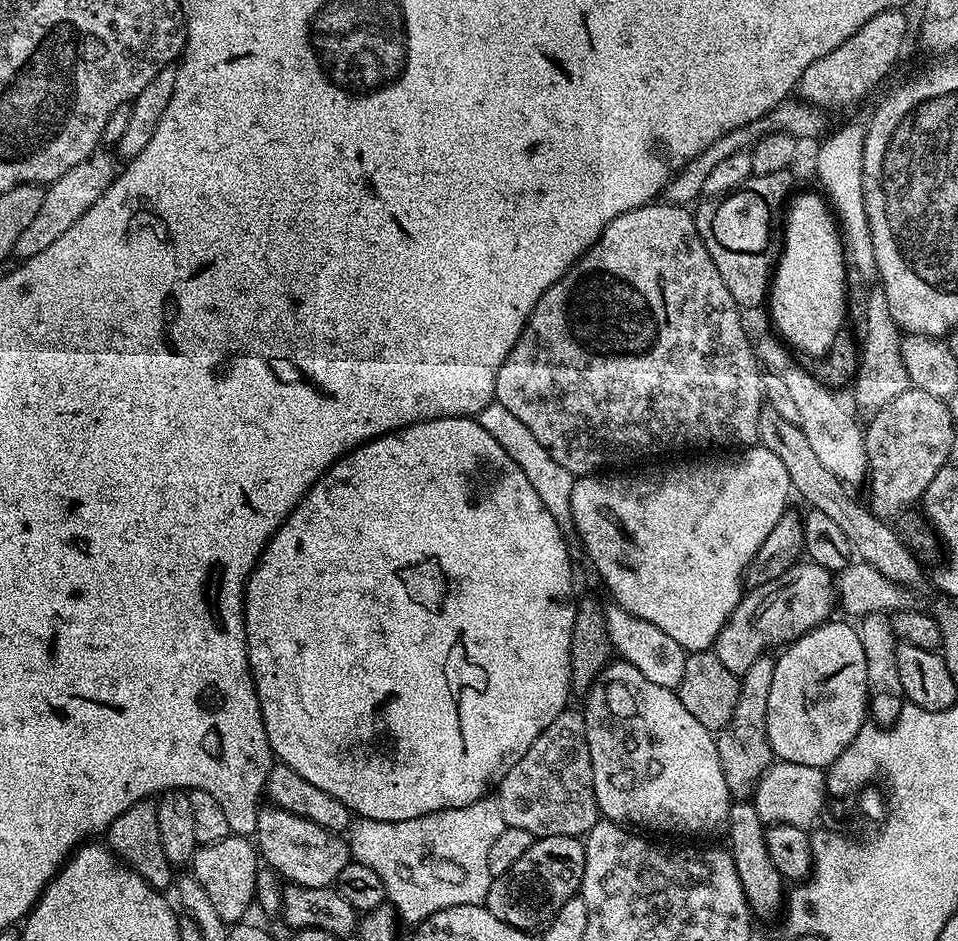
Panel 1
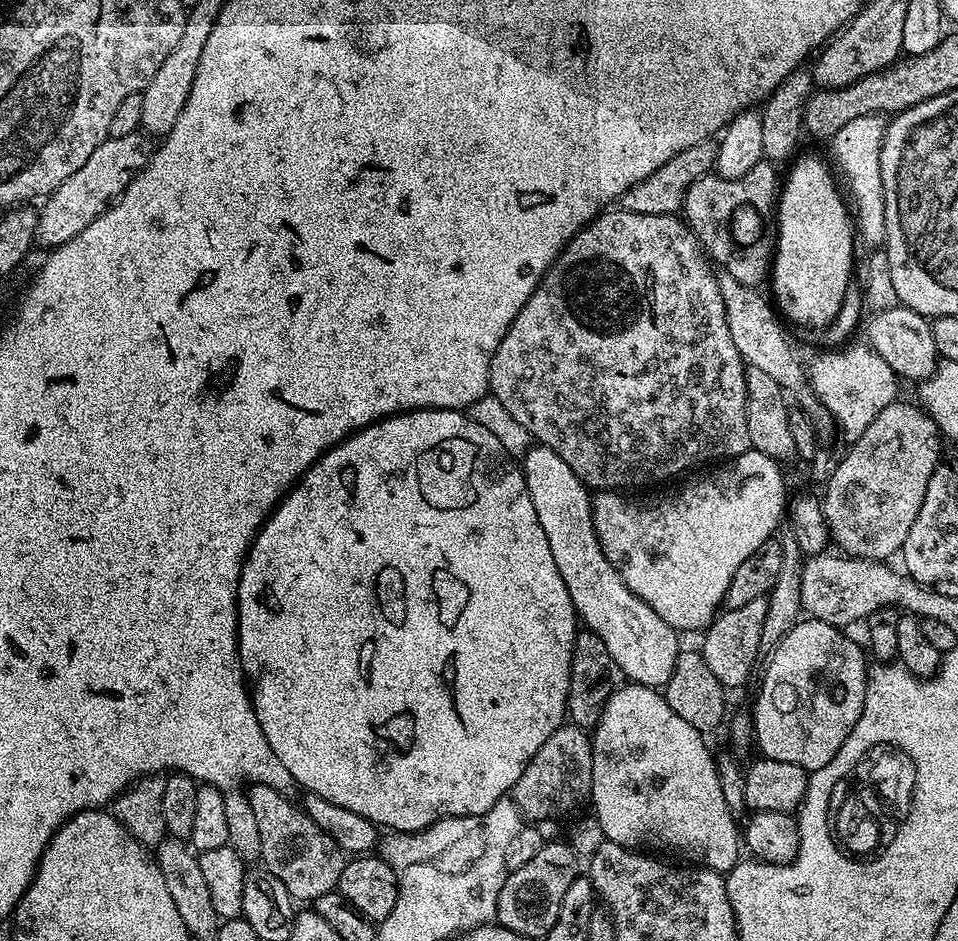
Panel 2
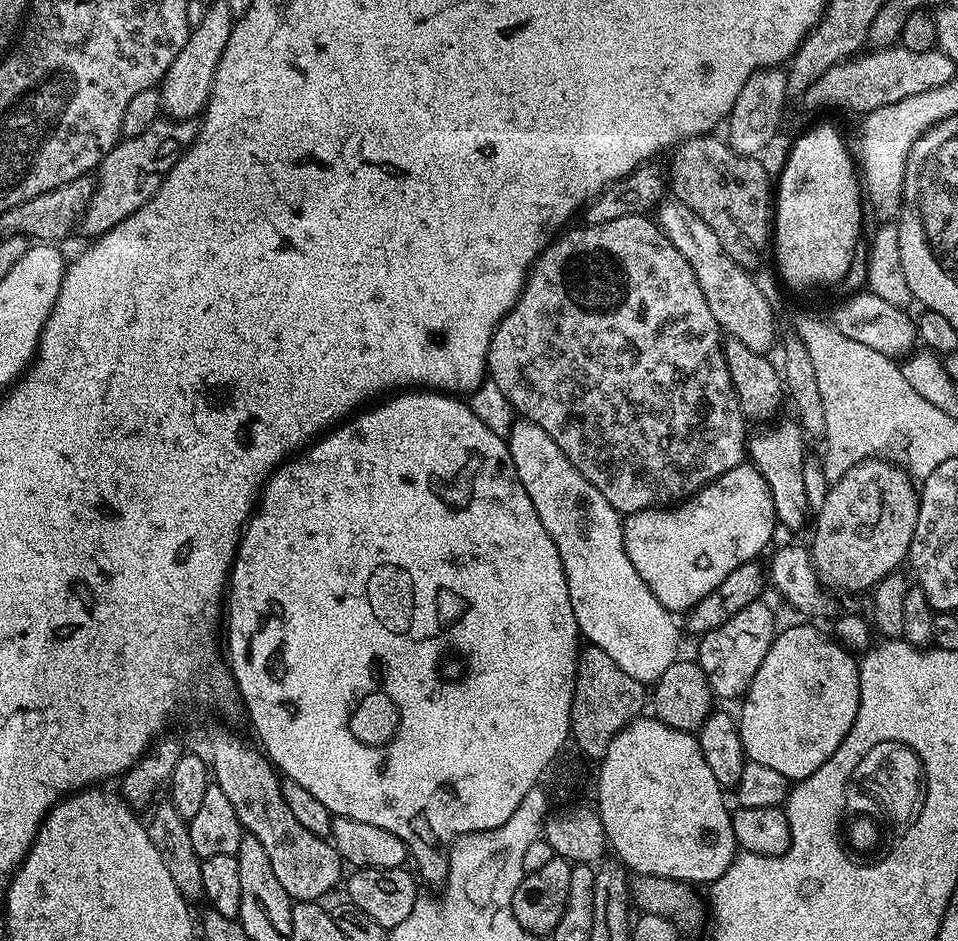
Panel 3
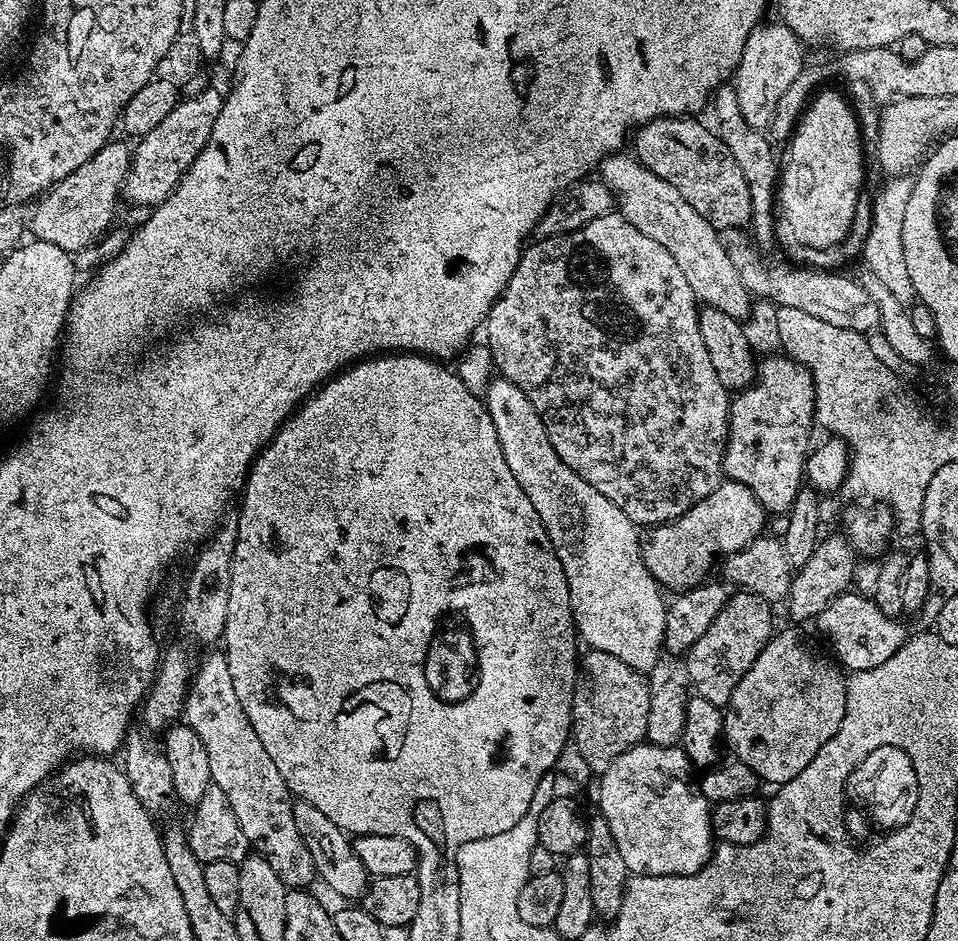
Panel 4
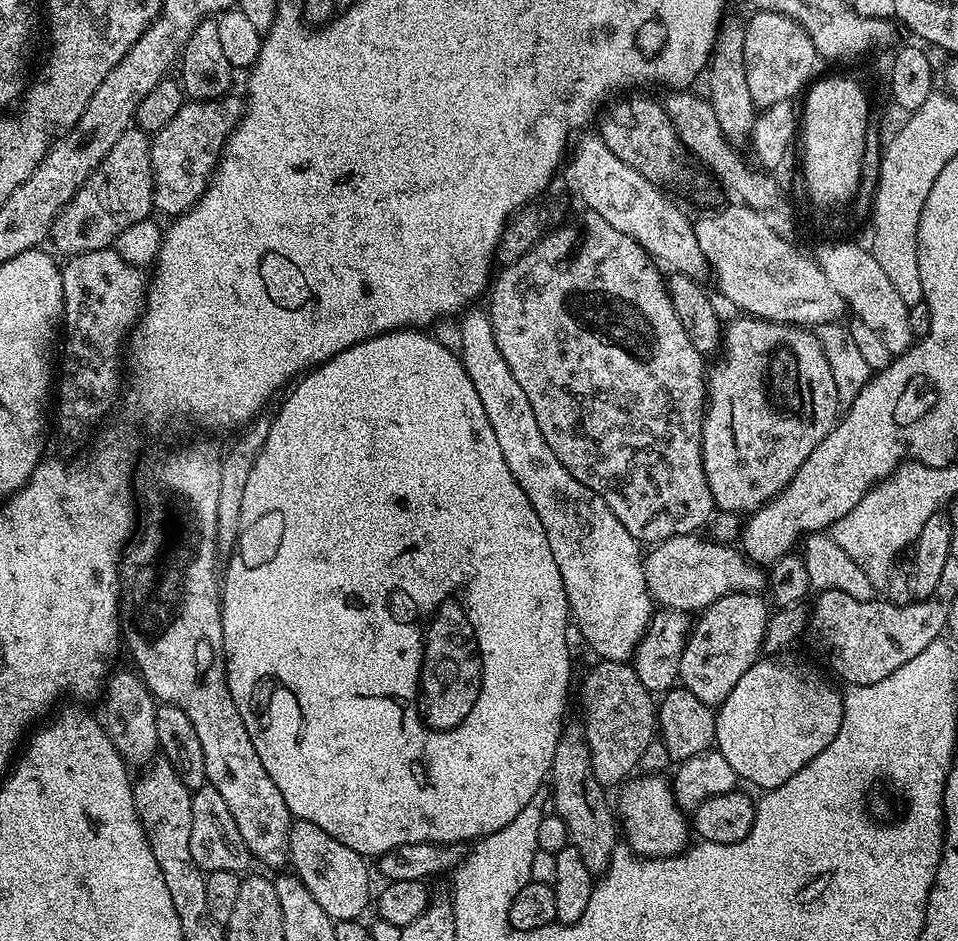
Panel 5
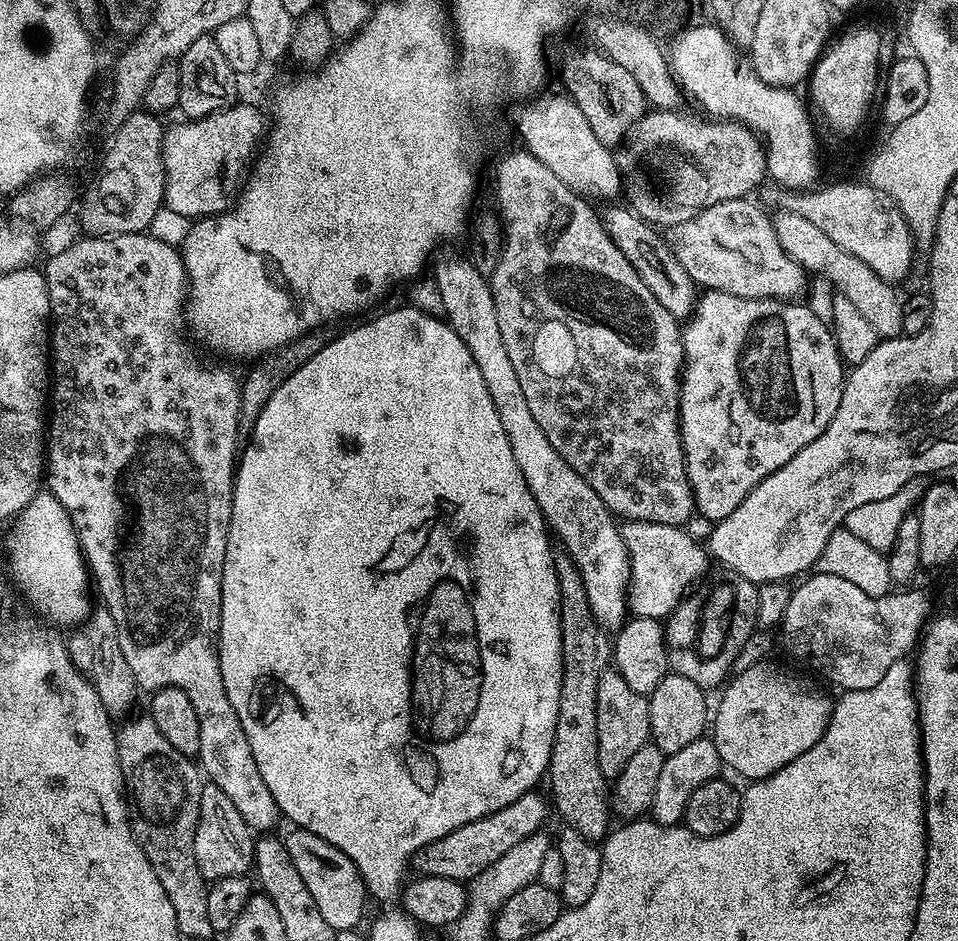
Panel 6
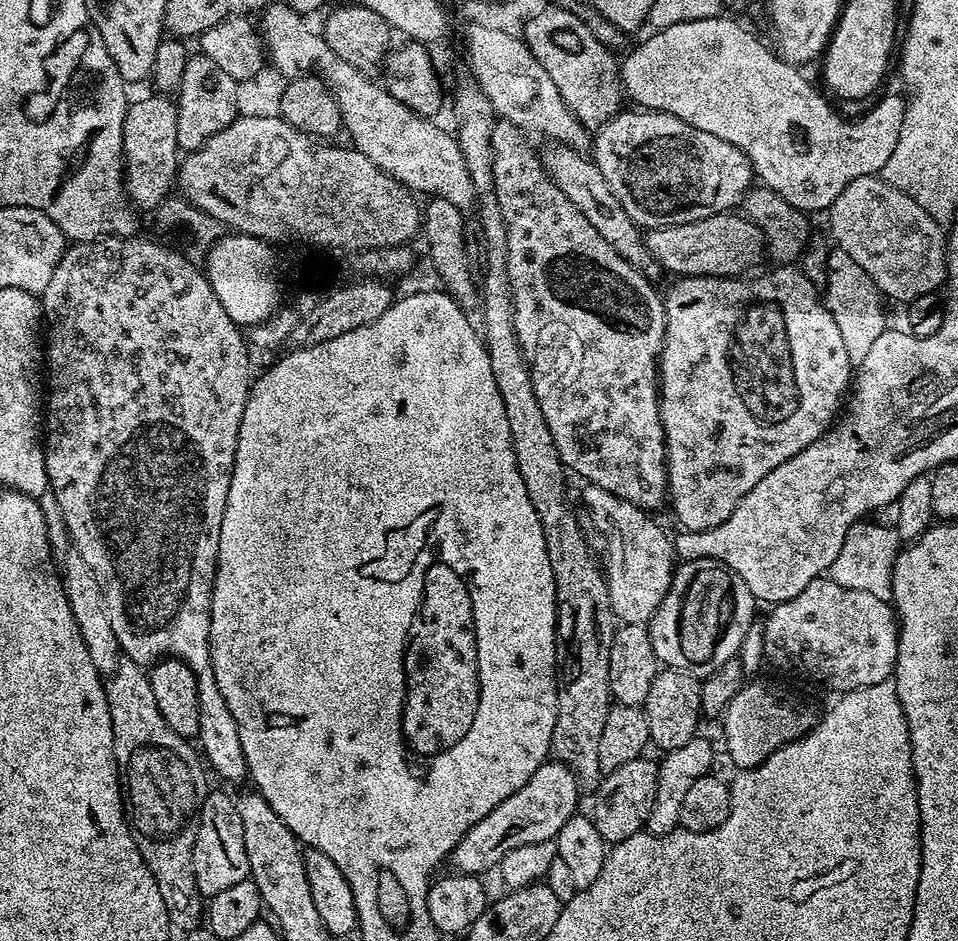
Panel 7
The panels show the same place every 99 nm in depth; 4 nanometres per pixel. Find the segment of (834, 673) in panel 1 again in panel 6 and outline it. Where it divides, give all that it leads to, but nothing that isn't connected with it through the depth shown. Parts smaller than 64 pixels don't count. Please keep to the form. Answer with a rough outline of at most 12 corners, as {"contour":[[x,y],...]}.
{"contour":[[772,663],[733,675],[710,739],[765,780],[824,737],[833,697]]}

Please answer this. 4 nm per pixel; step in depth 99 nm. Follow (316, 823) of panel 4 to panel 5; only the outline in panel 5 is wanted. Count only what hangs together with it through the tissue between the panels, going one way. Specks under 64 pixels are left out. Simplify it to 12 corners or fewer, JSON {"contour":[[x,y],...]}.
{"contour":[[314,822],[288,829],[295,875],[332,921],[369,907],[365,857]]}

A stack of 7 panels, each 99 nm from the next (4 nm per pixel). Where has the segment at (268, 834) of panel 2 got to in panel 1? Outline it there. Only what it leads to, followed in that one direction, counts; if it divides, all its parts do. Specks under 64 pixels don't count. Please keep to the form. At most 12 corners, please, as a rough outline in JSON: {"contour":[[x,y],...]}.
{"contour":[[261,807],[254,843],[275,875],[331,888],[343,835]]}

